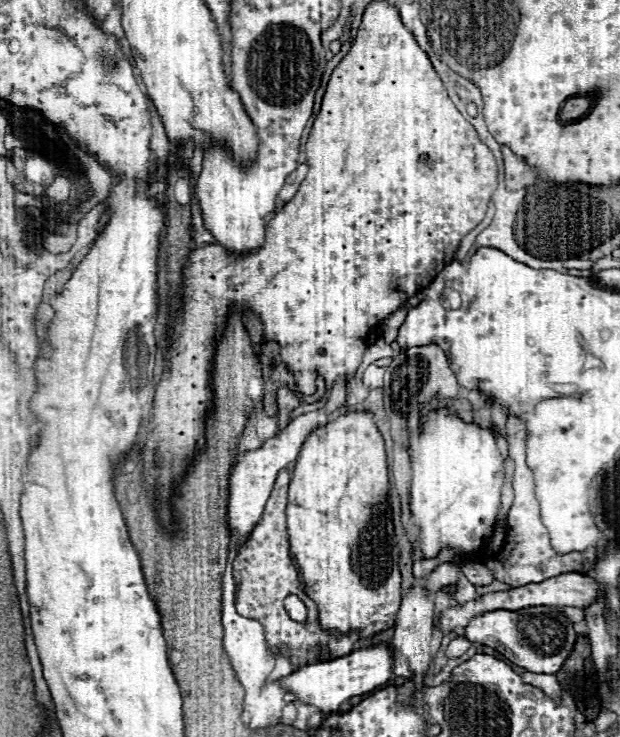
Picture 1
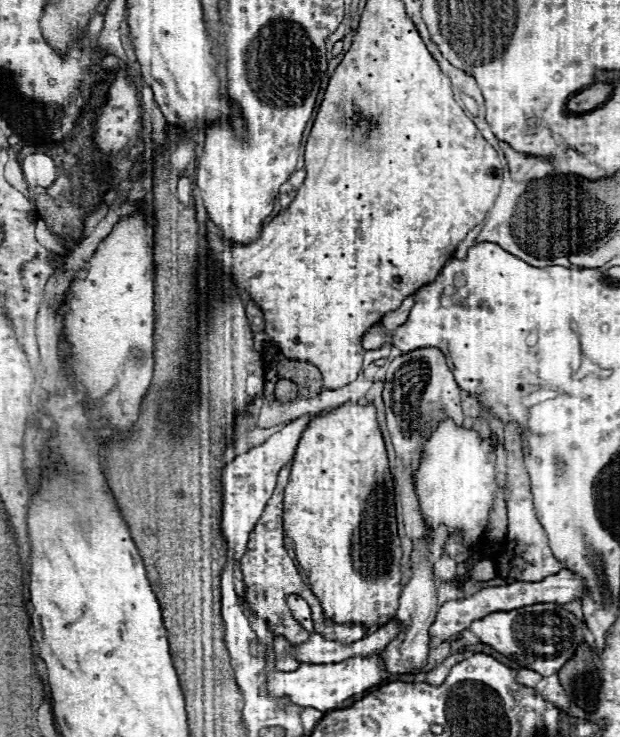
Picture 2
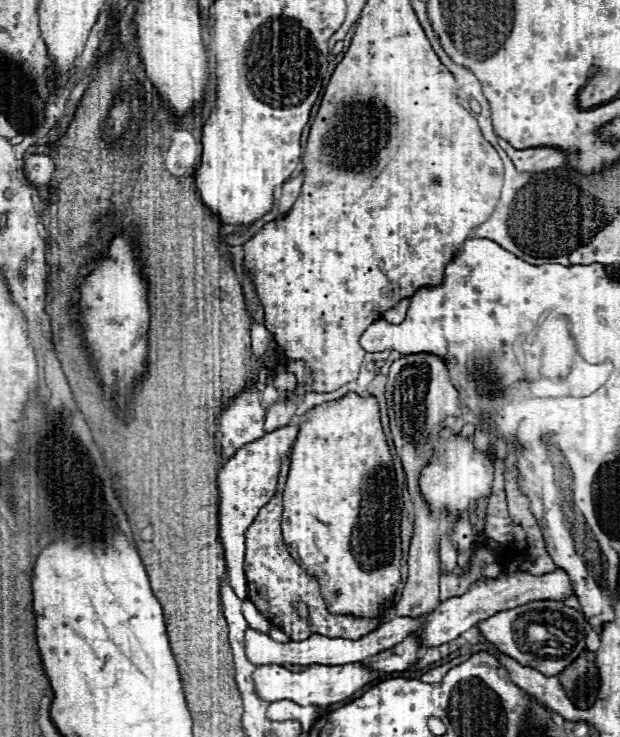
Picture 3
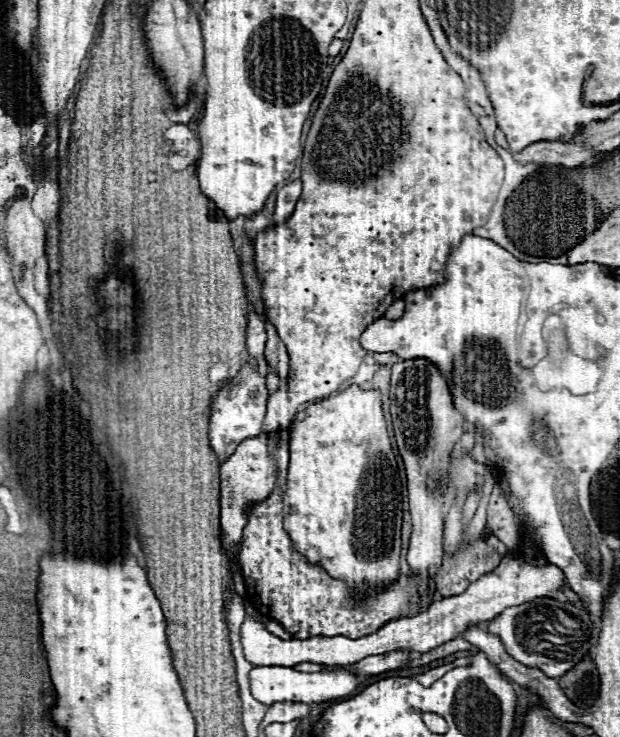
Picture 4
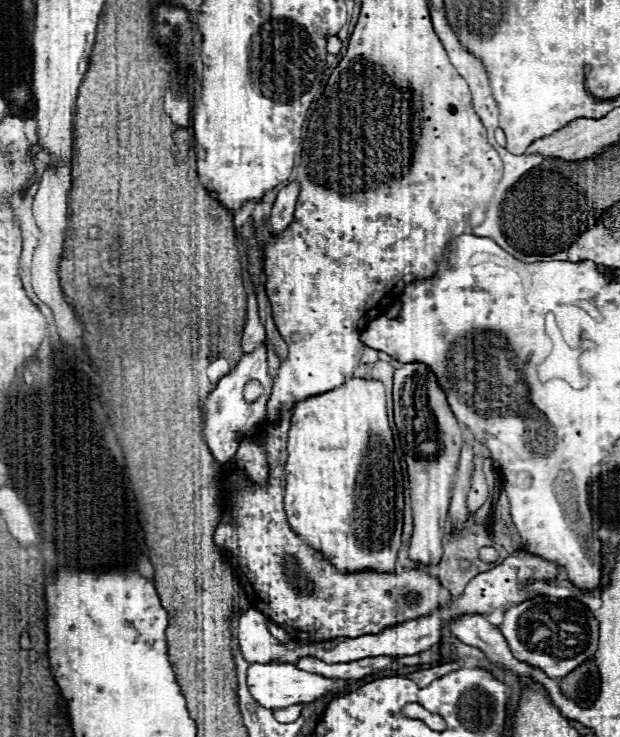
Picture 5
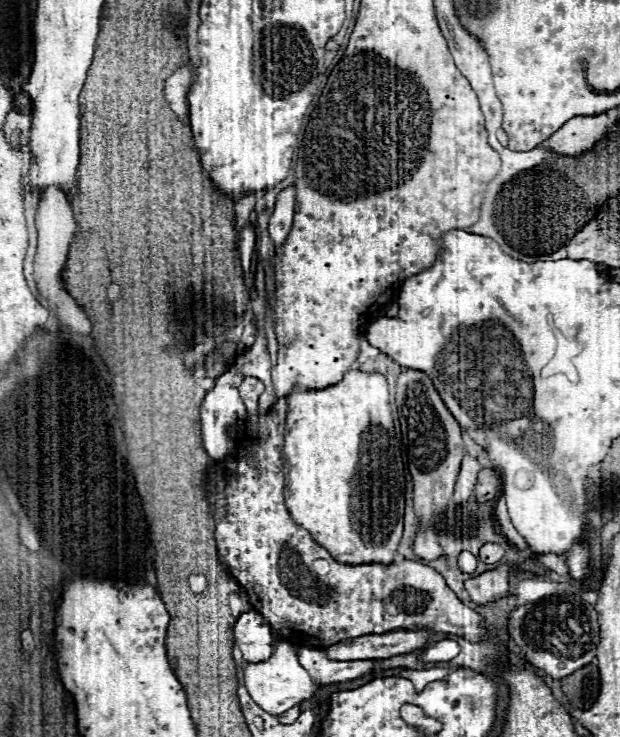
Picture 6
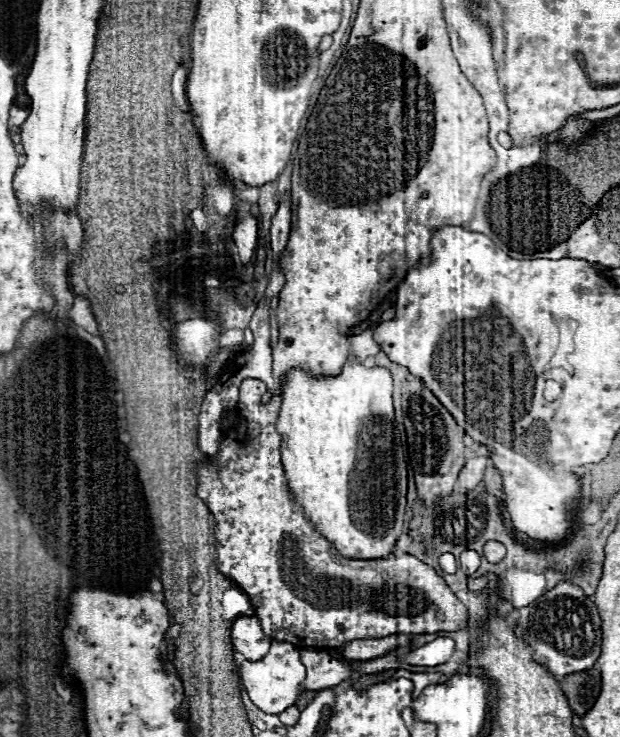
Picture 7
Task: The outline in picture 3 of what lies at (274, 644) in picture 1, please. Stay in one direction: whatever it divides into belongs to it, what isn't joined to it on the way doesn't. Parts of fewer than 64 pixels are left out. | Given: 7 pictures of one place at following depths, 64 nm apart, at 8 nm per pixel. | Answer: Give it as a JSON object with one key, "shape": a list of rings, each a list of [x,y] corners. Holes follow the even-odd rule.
{"shape":[[[284,460],[282,472],[280,472],[280,484],[276,494],[270,498],[270,502],[266,506],[262,506],[262,510],[258,512],[258,518],[254,518],[252,526],[246,530],[246,556],[244,556],[244,572],[246,572],[246,580],[248,580],[248,600],[280,630],[284,630],[290,640],[302,640],[308,638],[310,634],[322,634],[322,636],[330,636],[330,638],[350,638],[350,640],[358,640],[370,632],[374,632],[382,622],[390,620],[396,616],[394,606],[400,600],[400,590],[394,596],[394,600],[390,602],[390,606],[386,608],[384,614],[376,616],[376,618],[356,618],[352,614],[330,614],[326,600],[320,592],[320,584],[314,576],[306,574],[300,564],[290,556],[290,552],[286,550],[282,530],[280,530],[280,518],[283,512],[282,486],[286,482],[286,472],[288,472],[288,462]],[[296,602],[304,602],[308,606],[308,618],[300,618],[294,604]]]}

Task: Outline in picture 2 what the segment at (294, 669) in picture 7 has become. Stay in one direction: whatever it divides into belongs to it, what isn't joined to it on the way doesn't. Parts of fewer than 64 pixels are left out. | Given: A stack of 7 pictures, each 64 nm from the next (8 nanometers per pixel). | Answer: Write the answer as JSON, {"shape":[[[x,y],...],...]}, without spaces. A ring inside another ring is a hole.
{"shape":[[[378,654],[368,656],[368,658],[350,658],[338,664],[302,664],[294,672],[282,672],[276,668],[274,660],[270,660],[266,668],[262,670],[262,674],[266,682],[266,692],[270,696],[274,698],[288,696],[296,706],[304,706],[304,708],[310,706],[320,712],[336,710],[344,700],[380,684],[386,678],[384,664]]]}

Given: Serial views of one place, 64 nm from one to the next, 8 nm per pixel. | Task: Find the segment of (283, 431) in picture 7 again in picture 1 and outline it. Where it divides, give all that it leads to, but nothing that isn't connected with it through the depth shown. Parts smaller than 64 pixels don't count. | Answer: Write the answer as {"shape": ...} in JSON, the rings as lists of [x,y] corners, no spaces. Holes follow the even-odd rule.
{"shape":[[[348,410],[340,414],[338,418],[330,420],[326,426],[318,426],[310,432],[306,442],[300,448],[300,454],[296,458],[296,466],[290,478],[288,488],[288,508],[286,508],[286,526],[288,526],[288,538],[290,538],[290,552],[294,554],[298,568],[302,572],[302,580],[306,584],[306,594],[316,602],[318,606],[318,620],[324,630],[330,630],[332,634],[344,634],[350,630],[356,630],[360,634],[360,642],[366,642],[378,632],[384,632],[396,624],[396,614],[402,600],[402,588],[400,588],[400,570],[398,570],[398,558],[400,552],[396,550],[396,538],[394,538],[394,522],[388,502],[388,468],[386,468],[386,452],[384,452],[384,440],[374,424],[374,414],[366,410]]]}

